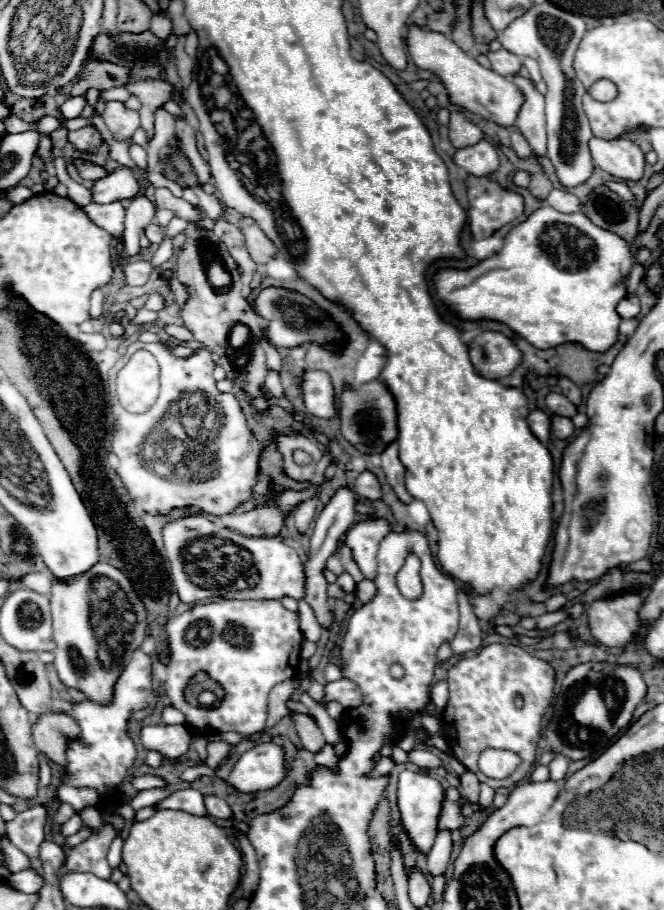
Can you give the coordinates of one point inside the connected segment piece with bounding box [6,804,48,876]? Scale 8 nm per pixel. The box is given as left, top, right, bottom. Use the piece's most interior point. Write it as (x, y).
(26, 830)

